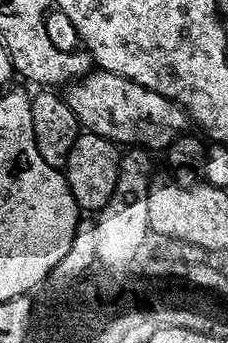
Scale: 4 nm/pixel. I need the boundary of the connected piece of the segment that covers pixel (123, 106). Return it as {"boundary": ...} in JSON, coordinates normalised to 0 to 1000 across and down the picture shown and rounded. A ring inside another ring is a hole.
{"boundary":[[[395,204],[316,236],[276,277],[360,376],[491,408],[518,426],[724,437],[768,402],[816,394],[825,373],[811,370],[838,362],[807,315],[715,286],[715,274],[680,274],[680,262],[645,262],[645,251],[610,251],[610,239],[575,239],[522,216]]]}

